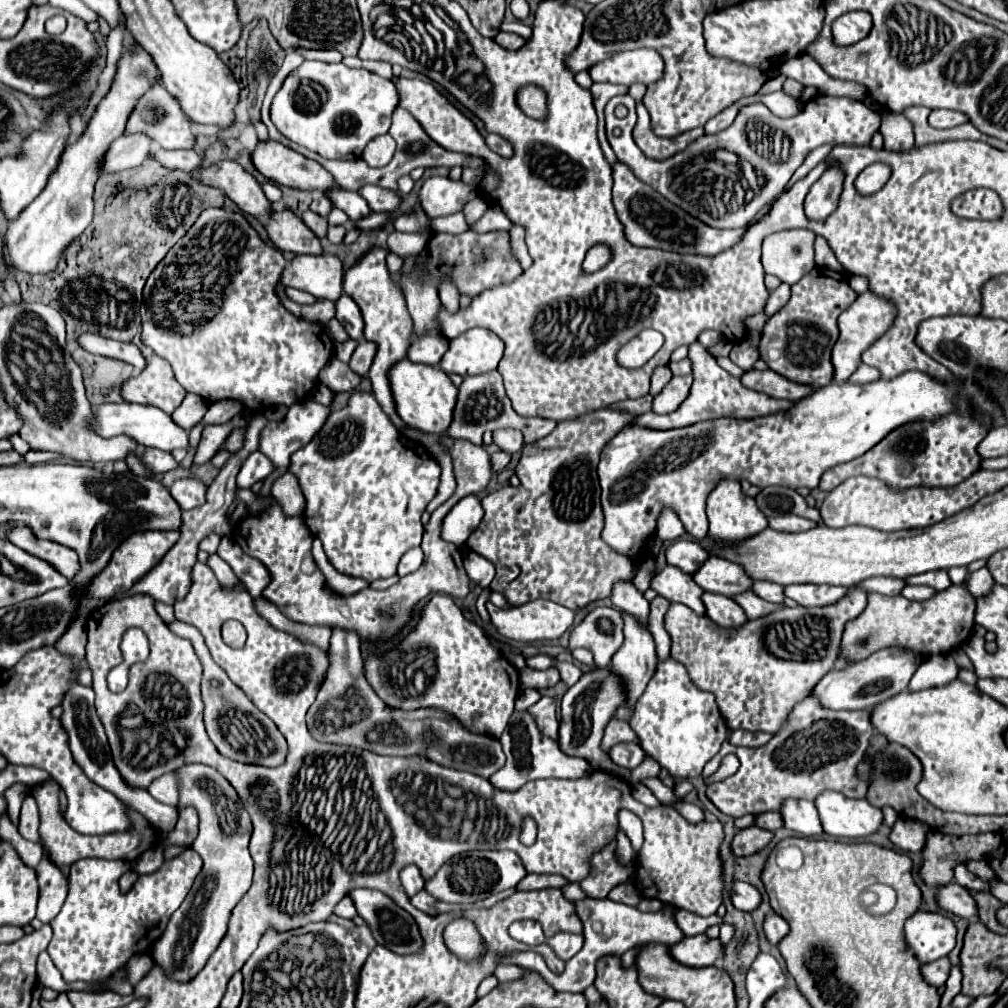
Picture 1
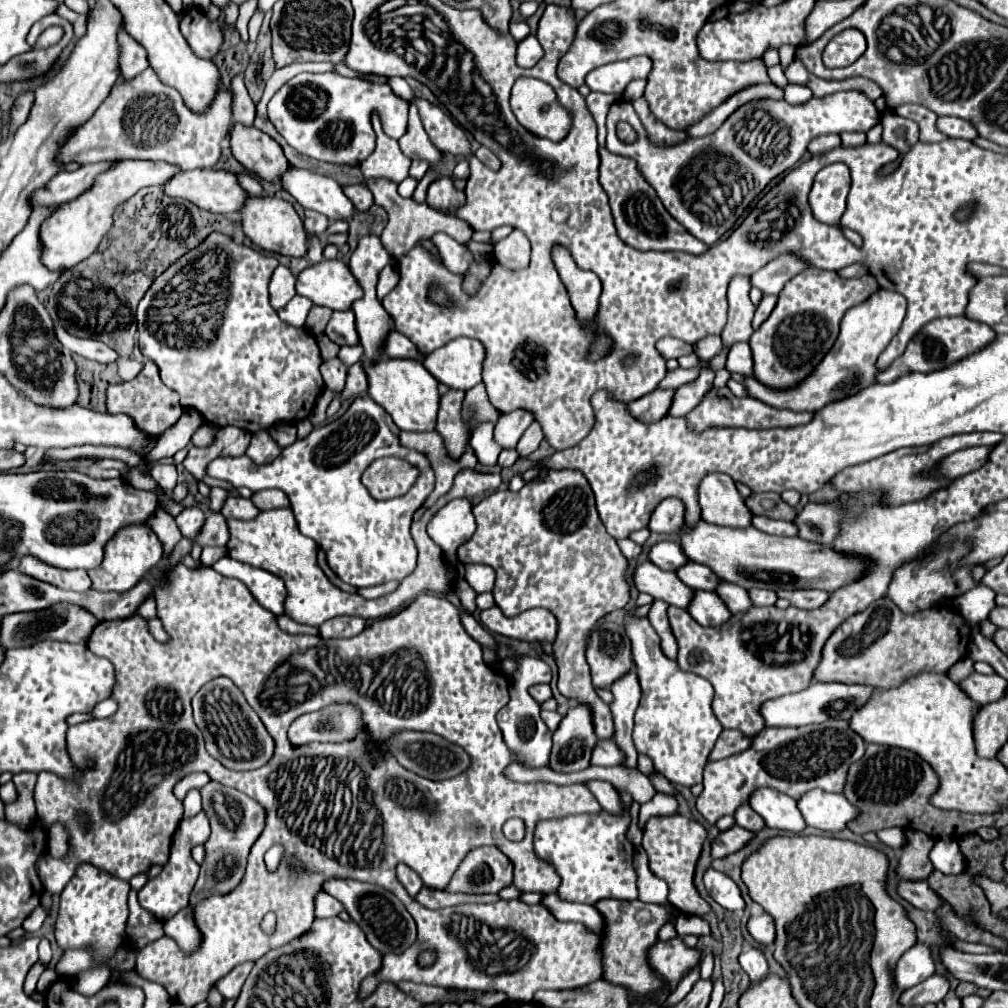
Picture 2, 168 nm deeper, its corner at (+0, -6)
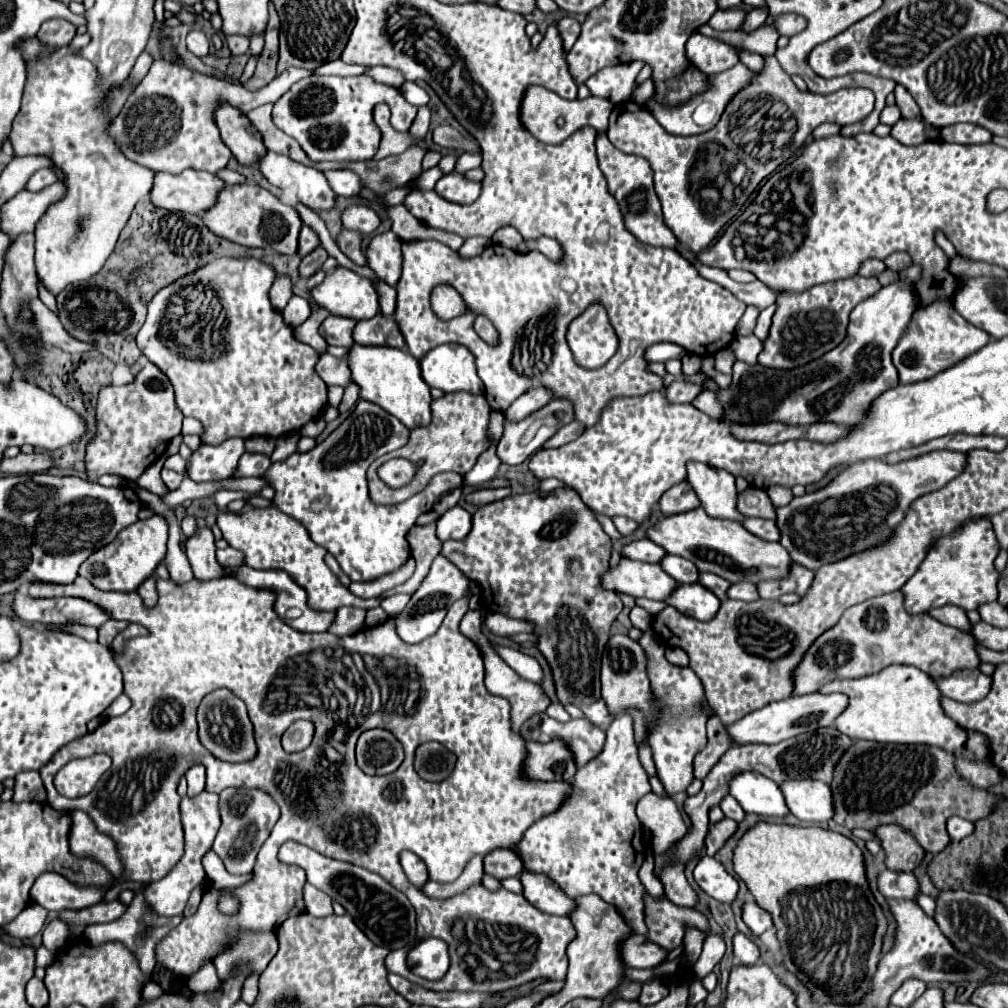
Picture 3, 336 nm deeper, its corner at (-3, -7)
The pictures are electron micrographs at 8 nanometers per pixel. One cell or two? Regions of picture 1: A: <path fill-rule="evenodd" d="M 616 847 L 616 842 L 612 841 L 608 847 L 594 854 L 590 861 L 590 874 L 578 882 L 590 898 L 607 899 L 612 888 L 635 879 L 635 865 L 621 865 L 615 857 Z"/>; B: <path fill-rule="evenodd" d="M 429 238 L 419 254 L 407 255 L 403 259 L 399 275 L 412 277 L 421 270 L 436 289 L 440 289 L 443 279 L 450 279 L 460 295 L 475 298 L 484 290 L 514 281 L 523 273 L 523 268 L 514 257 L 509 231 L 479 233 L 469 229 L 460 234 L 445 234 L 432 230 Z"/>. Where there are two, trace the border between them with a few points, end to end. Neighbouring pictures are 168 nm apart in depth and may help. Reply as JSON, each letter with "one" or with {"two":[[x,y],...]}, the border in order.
{"A":"one","B":"one"}

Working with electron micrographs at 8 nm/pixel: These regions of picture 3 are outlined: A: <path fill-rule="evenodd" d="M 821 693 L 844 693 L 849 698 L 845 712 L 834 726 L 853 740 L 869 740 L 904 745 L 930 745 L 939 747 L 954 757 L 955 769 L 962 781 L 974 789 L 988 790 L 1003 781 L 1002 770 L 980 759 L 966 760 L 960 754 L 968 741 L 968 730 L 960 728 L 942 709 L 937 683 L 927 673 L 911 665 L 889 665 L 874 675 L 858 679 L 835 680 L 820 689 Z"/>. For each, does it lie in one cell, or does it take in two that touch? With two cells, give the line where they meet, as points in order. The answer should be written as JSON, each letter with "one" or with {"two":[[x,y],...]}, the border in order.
{"A":"one"}

